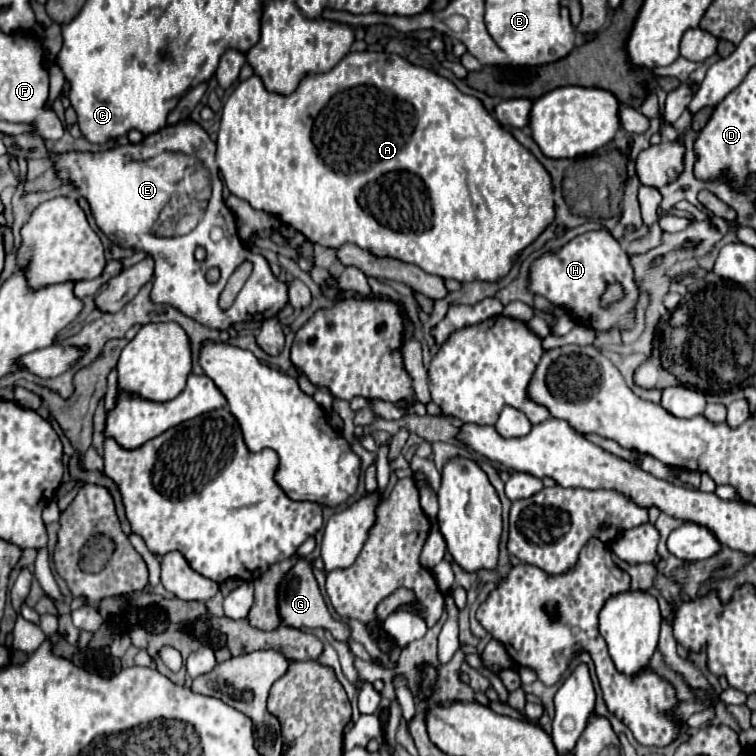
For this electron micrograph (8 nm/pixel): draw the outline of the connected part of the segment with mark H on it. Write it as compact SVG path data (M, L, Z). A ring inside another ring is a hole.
M594 230L586 232L578 238L574 238L570 244L566 244L560 254L546 254L544 258L536 260L532 264L532 274L530 274L530 290L534 294L546 296L552 304L560 304L570 310L572 318L576 322L588 324L594 330L610 330L612 326L632 326L632 314L630 310L634 308L638 300L638 290L634 286L634 272L630 266L630 260L622 246L610 236L606 230ZM620 282L624 286L624 298L616 300L612 308L602 306L602 294L606 286Z

